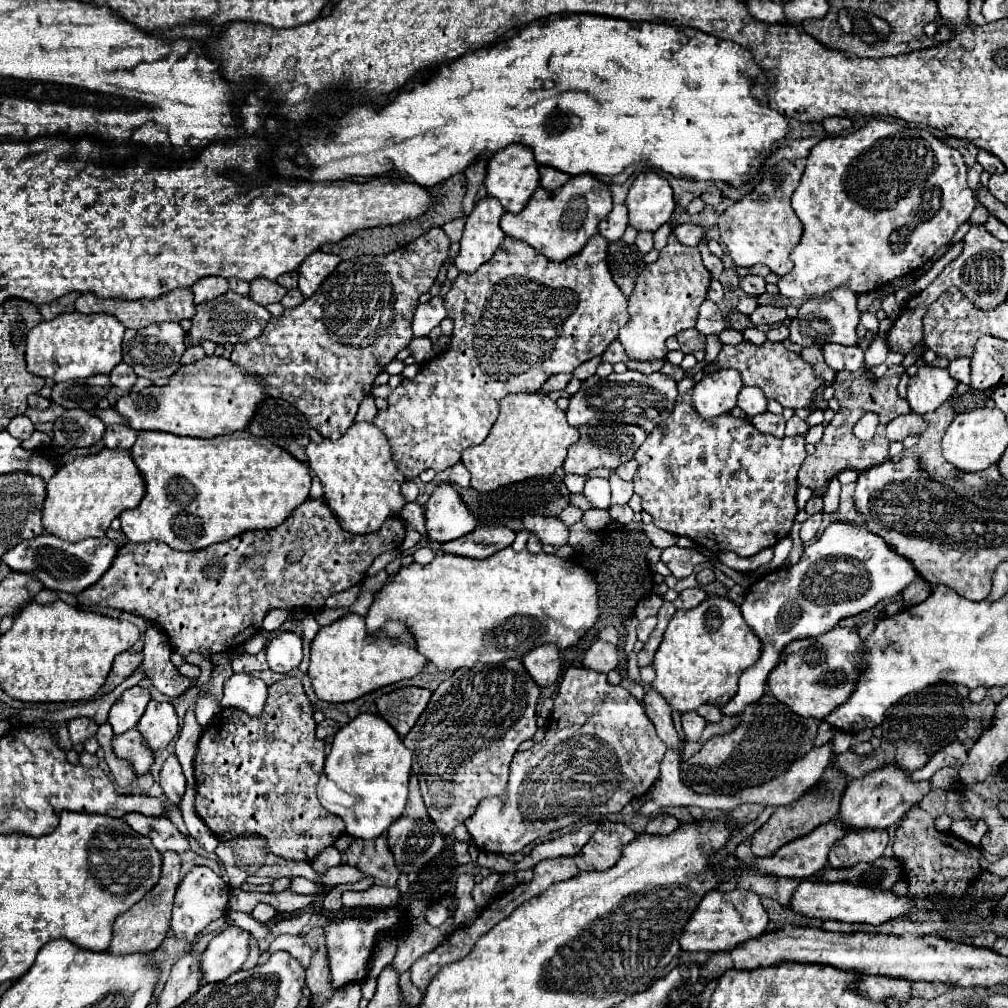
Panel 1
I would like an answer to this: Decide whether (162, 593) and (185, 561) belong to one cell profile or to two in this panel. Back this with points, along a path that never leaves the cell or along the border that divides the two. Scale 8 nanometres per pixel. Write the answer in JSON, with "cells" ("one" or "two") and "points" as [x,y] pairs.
{"cells":"one","points":[[163,585]]}

